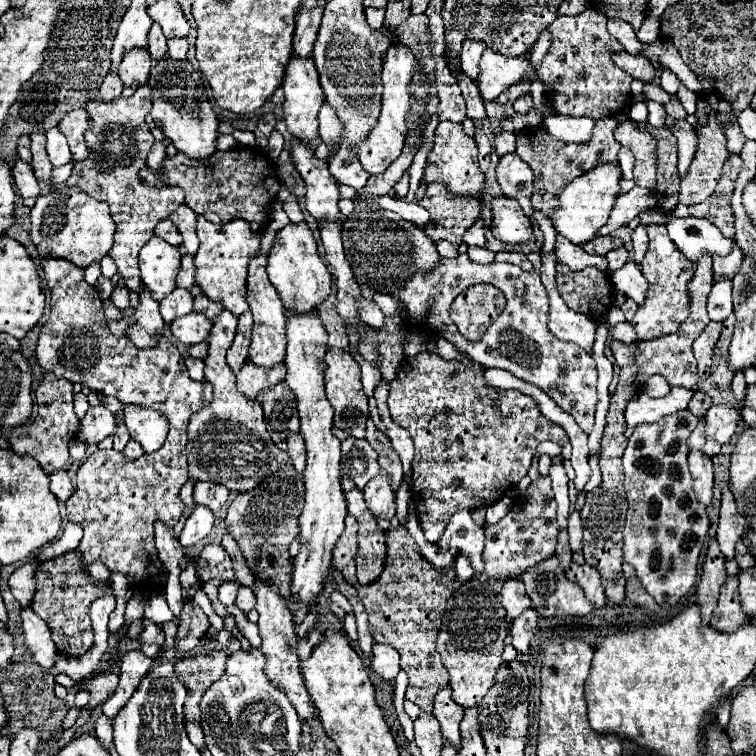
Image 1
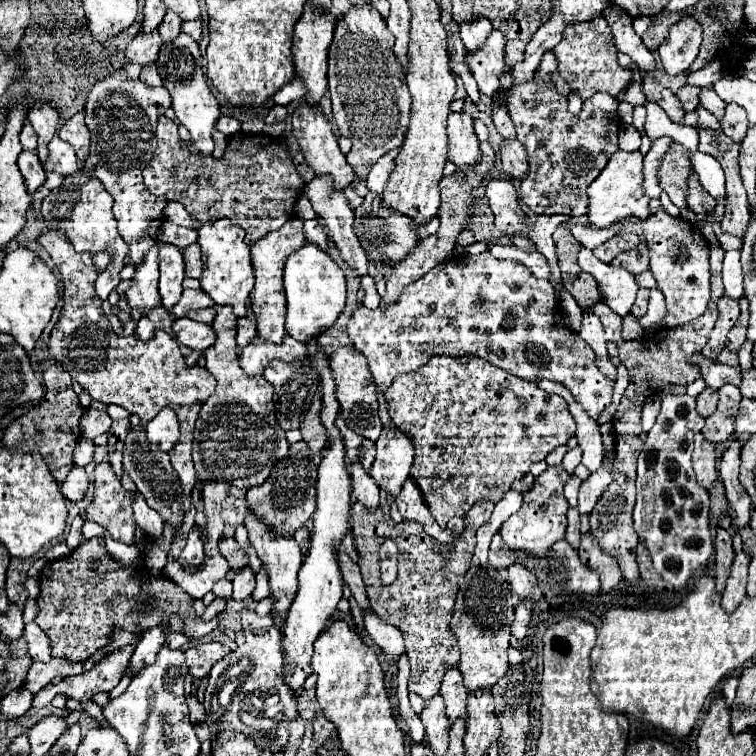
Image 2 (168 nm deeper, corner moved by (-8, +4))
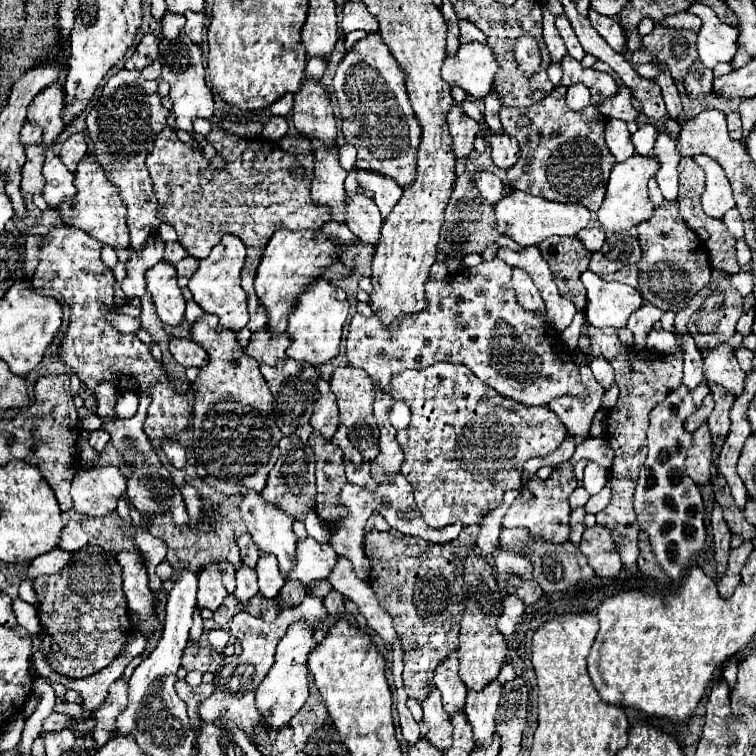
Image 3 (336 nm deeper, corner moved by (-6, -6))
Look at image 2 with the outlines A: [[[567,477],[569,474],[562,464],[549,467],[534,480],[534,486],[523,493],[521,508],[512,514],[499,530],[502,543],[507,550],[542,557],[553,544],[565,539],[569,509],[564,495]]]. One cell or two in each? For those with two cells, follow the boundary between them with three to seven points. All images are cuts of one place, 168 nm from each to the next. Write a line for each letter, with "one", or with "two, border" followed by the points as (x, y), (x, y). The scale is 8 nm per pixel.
A: one

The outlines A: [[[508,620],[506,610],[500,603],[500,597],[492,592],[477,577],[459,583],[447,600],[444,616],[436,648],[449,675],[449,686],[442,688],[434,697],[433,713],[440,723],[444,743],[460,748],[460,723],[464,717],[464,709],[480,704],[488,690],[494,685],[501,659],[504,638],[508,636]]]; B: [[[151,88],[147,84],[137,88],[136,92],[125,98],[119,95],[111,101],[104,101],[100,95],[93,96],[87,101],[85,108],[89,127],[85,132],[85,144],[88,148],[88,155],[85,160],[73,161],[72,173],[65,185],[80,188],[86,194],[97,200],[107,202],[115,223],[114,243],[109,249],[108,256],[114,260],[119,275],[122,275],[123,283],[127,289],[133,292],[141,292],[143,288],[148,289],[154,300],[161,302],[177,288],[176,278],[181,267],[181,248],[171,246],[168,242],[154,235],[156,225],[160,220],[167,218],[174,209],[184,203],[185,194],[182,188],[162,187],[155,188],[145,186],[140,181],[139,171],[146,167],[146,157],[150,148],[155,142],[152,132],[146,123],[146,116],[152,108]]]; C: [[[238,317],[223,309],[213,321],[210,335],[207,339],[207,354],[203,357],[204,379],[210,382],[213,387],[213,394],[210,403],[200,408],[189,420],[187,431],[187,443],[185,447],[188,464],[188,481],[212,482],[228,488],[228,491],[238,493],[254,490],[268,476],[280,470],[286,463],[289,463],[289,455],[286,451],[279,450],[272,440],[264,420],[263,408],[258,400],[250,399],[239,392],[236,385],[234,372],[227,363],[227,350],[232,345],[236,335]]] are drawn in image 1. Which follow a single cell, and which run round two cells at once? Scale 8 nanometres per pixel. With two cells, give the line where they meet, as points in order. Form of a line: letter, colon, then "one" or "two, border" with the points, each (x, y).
A: two, border (449, 684), (452, 699), (464, 708)
B: two, border (153, 234), (138, 252), (139, 273), (144, 287)
C: one

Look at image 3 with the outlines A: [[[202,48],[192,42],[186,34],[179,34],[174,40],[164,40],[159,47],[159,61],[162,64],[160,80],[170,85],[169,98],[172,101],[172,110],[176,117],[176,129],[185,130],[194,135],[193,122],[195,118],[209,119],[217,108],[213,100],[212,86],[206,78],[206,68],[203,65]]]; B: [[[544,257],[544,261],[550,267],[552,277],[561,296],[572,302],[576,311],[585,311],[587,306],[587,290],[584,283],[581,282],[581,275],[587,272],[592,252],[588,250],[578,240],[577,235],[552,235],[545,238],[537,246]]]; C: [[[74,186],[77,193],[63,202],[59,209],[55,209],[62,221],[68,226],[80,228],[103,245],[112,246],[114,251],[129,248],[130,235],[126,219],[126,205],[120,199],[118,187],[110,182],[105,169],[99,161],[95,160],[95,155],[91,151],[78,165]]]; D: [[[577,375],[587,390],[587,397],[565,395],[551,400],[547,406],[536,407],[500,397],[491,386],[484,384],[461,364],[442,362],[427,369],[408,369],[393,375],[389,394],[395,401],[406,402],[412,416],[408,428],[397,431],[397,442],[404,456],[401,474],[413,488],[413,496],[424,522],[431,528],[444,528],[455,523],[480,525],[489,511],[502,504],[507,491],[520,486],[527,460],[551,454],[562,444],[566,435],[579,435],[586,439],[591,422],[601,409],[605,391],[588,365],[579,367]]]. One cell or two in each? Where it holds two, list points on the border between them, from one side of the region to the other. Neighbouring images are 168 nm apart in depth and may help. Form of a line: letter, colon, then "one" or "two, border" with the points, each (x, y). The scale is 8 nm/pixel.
A: one
B: one
C: one
D: two, border (546, 407), (556, 416), (567, 434)

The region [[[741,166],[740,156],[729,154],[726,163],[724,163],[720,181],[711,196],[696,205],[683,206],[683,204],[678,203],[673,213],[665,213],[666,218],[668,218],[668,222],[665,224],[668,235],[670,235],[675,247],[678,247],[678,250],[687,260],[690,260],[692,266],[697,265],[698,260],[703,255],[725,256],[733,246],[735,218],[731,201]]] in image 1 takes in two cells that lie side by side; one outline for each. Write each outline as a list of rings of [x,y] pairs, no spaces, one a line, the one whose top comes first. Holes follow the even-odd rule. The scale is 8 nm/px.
[[[729,154],[714,193],[700,204],[683,206],[683,204],[678,203],[673,215],[709,220],[726,238],[733,239],[735,218],[731,201],[741,166],[742,160],[740,156]]]
[[[673,213],[665,215],[668,235],[692,266],[697,265],[703,255],[725,256],[730,252],[733,239],[726,238],[709,220],[677,217]]]

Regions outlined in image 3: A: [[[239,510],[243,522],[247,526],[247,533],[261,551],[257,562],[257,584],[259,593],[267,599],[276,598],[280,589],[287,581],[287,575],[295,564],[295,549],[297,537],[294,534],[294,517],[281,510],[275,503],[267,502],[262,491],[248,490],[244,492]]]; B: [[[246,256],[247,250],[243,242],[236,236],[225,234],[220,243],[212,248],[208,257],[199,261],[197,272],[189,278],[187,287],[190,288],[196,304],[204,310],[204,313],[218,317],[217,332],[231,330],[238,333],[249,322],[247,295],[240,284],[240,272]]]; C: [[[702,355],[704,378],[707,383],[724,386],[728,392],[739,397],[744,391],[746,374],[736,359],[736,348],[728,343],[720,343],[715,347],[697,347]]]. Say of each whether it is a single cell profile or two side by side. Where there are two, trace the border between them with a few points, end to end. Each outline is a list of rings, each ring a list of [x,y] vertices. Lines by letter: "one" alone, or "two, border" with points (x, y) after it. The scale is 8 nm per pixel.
A: two, border (261, 553), (271, 553), (277, 561), (278, 568), (286, 575)
B: one
C: one

